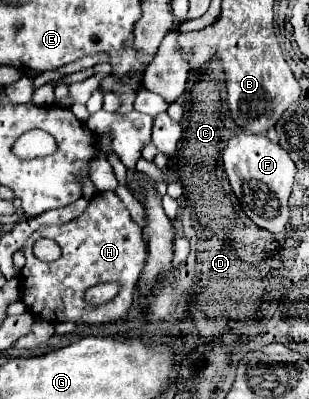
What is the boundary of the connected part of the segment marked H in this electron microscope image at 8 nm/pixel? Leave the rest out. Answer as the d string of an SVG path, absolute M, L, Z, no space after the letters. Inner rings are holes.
M102 191L90 199L88 209L78 219L64 225L44 225L34 231L24 243L22 253L26 257L26 265L20 273L22 301L34 317L52 323L108 323L126 317L132 305L134 283L138 283L140 271L148 257L148 247L142 239L140 227L134 225L118 195L114 191ZM40 237L48 237L62 247L62 257L58 261L42 263L34 257L32 243ZM108 281L118 281L122 285L114 301L96 309L88 307L84 303L86 289Z

